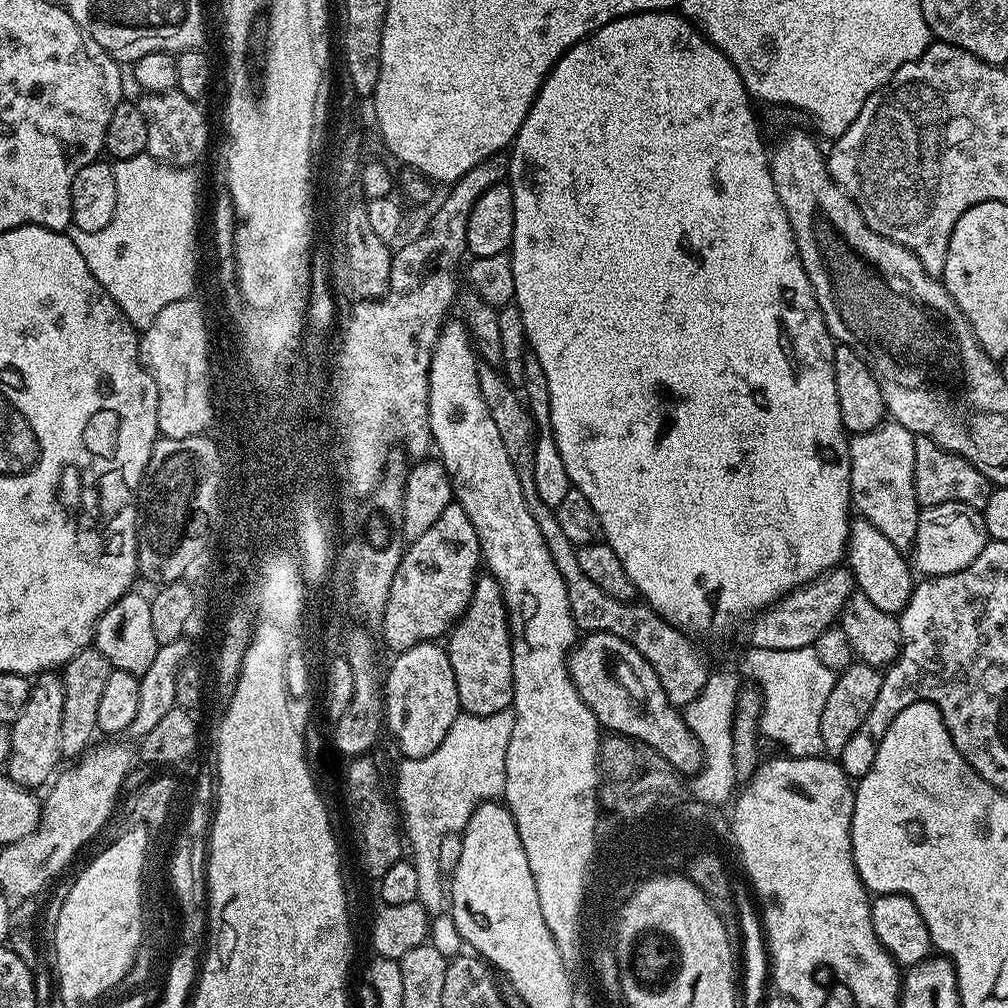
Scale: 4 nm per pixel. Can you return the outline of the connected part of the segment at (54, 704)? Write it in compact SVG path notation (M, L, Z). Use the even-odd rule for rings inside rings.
M59 671L41 672L31 681L26 706L22 706L22 714L18 714L18 718L10 725L12 753L6 765L6 774L16 784L36 790L44 779L47 781L57 771L56 763L61 763L62 760L63 697L64 682Z

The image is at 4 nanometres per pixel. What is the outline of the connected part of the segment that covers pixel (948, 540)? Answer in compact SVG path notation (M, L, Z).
M942 502L938 506L920 509L916 542L910 549L910 560L915 571L924 572L920 574L928 578L954 574L970 566L970 562L982 554L989 539L981 509L962 502Z

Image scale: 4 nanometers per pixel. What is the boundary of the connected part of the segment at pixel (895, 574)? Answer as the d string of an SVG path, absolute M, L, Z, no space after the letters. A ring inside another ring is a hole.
M856 518L851 521L846 564L856 580L859 595L870 598L870 602L878 606L878 610L899 614L906 602L910 602L910 594L914 587L913 569L905 553L896 548L894 542L890 542L890 538L886 538L886 534L882 534L882 530L878 530L878 526L874 526L869 520Z

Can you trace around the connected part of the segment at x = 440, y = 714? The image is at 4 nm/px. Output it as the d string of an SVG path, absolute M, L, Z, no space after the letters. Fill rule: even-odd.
M440 642L415 644L405 652L395 653L394 659L388 677L385 675L382 680L386 732L400 747L401 757L426 758L426 754L434 754L442 746L442 738L450 734L450 726L462 714L448 649Z

